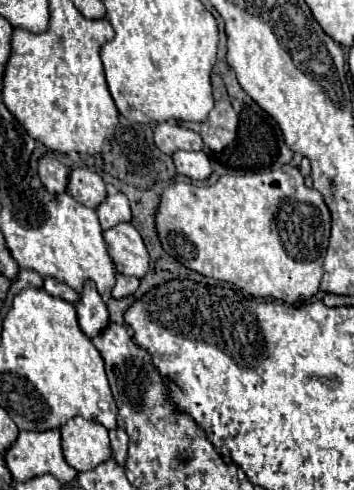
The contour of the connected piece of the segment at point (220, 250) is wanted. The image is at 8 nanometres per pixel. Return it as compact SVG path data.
M284 165L276 170L234 170L222 175L214 185L204 185L204 187L190 183L174 183L162 191L154 219L156 219L156 233L164 251L170 257L176 257L178 263L190 267L192 271L198 271L218 281L228 281L256 299L258 297L276 299L290 305L296 303L298 299L304 301L312 299L318 293L324 255L330 239L332 215L322 195L316 189L308 189L304 185L304 177L298 171L298 167Z

